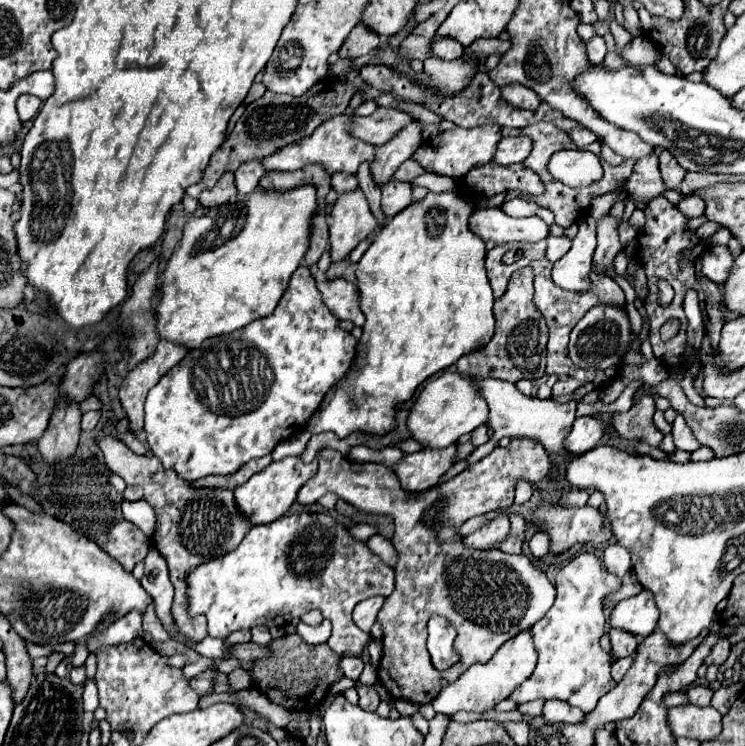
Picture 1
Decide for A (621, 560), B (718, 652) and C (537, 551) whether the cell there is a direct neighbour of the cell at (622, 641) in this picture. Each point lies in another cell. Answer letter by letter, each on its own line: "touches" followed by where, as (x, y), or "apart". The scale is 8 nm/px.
A: apart
B: apart
C: apart

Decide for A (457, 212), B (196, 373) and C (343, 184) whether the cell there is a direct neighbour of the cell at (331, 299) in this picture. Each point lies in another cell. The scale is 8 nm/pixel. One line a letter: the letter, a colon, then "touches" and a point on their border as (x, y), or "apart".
A: touches (360, 304)
B: touches (325, 303)
C: apart

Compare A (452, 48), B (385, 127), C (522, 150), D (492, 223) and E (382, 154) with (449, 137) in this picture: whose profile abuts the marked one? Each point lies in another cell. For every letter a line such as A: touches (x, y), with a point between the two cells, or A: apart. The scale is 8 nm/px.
A: apart
B: apart
C: touches (497, 147)
D: apart
E: touches (417, 149)

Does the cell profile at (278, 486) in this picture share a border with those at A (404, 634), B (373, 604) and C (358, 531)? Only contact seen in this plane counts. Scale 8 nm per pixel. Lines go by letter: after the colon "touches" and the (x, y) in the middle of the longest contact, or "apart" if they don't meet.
A: touches (310, 476)
B: apart
C: apart

